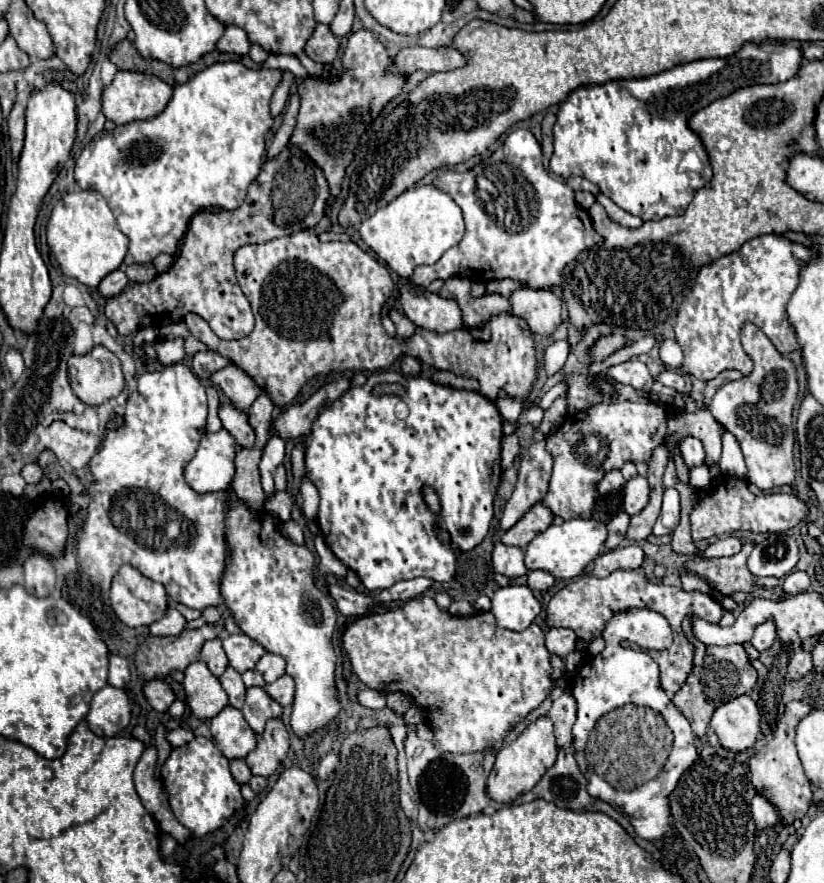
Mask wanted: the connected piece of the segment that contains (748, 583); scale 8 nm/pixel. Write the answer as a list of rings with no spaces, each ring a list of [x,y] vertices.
[[[745,543],[737,555],[719,559],[695,559],[687,565],[687,569],[705,577],[711,583],[711,587],[725,595],[731,595],[735,591],[749,593],[753,585],[777,587],[779,579],[759,579],[747,569],[747,557],[751,551],[753,543]]]

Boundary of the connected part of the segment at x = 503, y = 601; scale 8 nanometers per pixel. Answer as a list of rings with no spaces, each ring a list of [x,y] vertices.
[[[507,585],[499,587],[493,595],[491,613],[497,625],[509,631],[527,629],[539,615],[541,605],[527,585]]]

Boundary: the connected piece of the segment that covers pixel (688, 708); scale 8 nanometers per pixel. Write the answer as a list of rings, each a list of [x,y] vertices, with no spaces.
[[[733,643],[733,645],[725,645],[725,647],[707,647],[705,653],[705,661],[701,667],[693,667],[687,675],[687,681],[681,685],[681,689],[673,695],[673,705],[689,719],[691,729],[697,737],[703,737],[713,711],[735,699],[741,695],[747,695],[751,691],[755,691],[755,683],[757,683],[757,671],[753,669],[751,661],[747,659],[747,653],[743,649],[743,645]]]

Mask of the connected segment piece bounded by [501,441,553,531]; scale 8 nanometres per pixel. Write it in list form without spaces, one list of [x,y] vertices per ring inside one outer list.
[[[545,441],[533,443],[523,453],[515,491],[503,509],[501,531],[507,531],[509,527],[513,527],[529,507],[533,507],[545,497],[547,485],[551,479],[551,467],[553,467],[553,459],[545,449]]]

